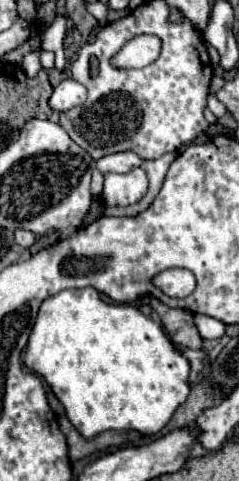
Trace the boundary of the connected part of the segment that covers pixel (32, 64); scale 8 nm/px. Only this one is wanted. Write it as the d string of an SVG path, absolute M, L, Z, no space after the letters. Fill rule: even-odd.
M33 49L29 51L25 57L23 57L23 69L29 77L35 77L35 73L41 69L41 63L39 63L39 55L41 55L41 49Z

